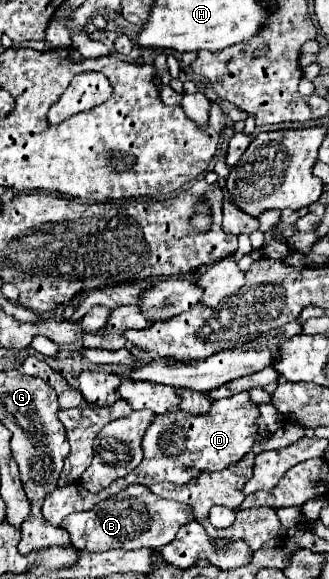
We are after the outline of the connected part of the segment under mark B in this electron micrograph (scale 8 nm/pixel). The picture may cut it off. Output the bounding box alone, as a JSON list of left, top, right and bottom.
[61,484,195,552]

